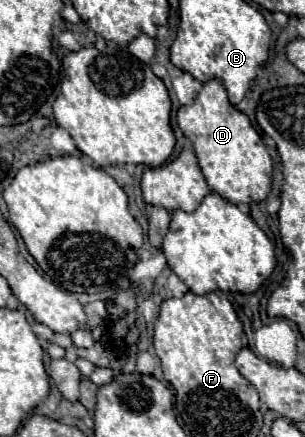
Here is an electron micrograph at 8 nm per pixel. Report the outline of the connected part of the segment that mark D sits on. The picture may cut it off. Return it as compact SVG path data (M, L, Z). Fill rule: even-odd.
M219 78L205 82L191 106L179 108L177 122L183 134L191 140L203 176L213 192L233 204L253 204L267 198L271 192L273 160L249 116L229 102L227 90Z

